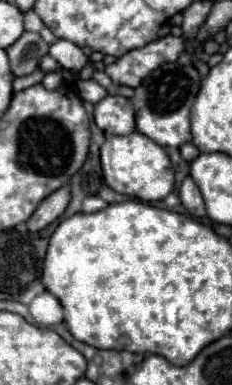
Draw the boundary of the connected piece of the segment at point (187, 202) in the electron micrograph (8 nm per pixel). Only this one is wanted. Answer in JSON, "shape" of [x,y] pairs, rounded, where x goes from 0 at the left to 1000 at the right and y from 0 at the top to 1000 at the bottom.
{"shape":[[[806,455],[772,486],[772,517],[789,527],[789,538],[849,569],[884,564],[884,527],[875,527],[875,512],[866,512],[866,496],[858,486],[841,481],[841,470]]]}

